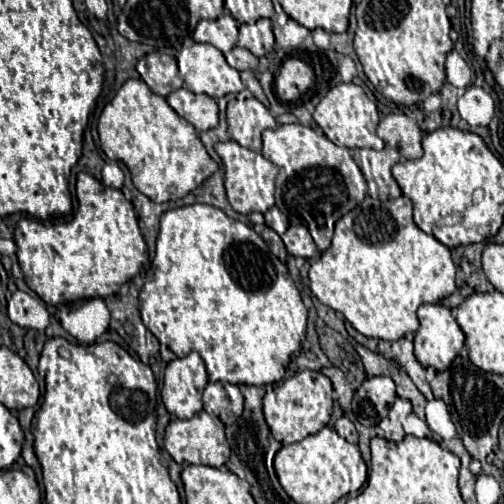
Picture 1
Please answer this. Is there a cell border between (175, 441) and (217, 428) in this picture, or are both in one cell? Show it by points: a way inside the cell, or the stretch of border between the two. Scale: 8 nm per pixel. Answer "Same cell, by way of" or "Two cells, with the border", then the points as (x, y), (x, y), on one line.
Same cell, by way of (174, 430)

